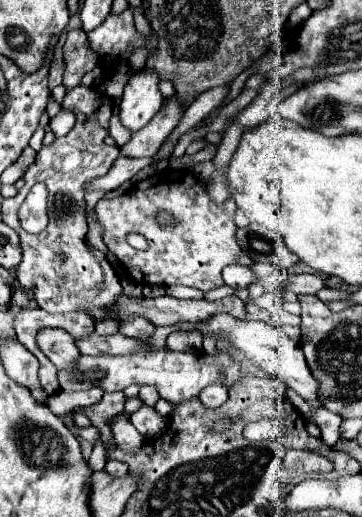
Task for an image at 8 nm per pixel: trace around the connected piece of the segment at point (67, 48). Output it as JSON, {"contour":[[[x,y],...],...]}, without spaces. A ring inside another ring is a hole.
{"contour":[[[78,28],[70,30],[64,44],[64,86],[76,88],[82,82],[82,76],[100,64],[100,56],[88,48],[88,36]]]}

